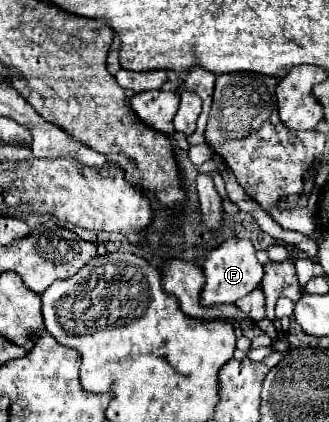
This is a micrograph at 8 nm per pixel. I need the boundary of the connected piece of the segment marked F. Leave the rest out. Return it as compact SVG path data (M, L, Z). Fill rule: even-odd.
M231 238L207 254L207 260L203 264L203 274L205 274L205 286L201 290L199 304L221 306L221 304L235 304L235 300L253 292L253 288L257 288L263 278L263 266L257 262L255 248L249 240Z

